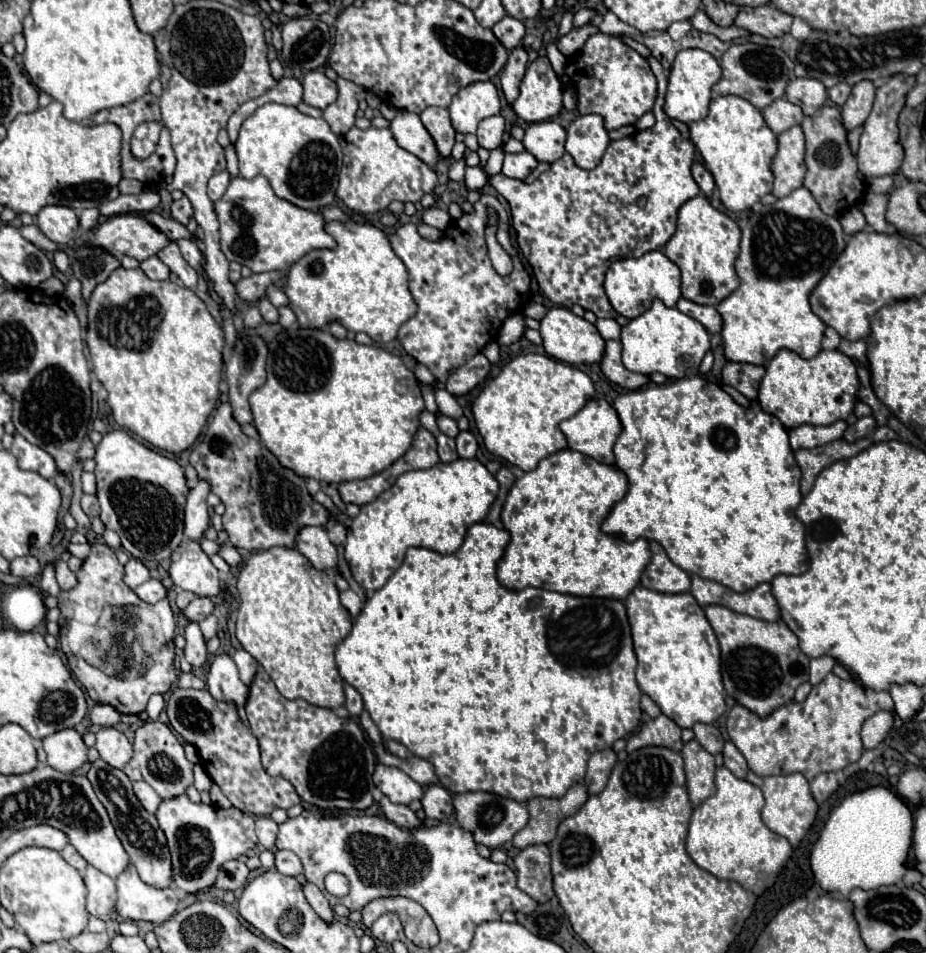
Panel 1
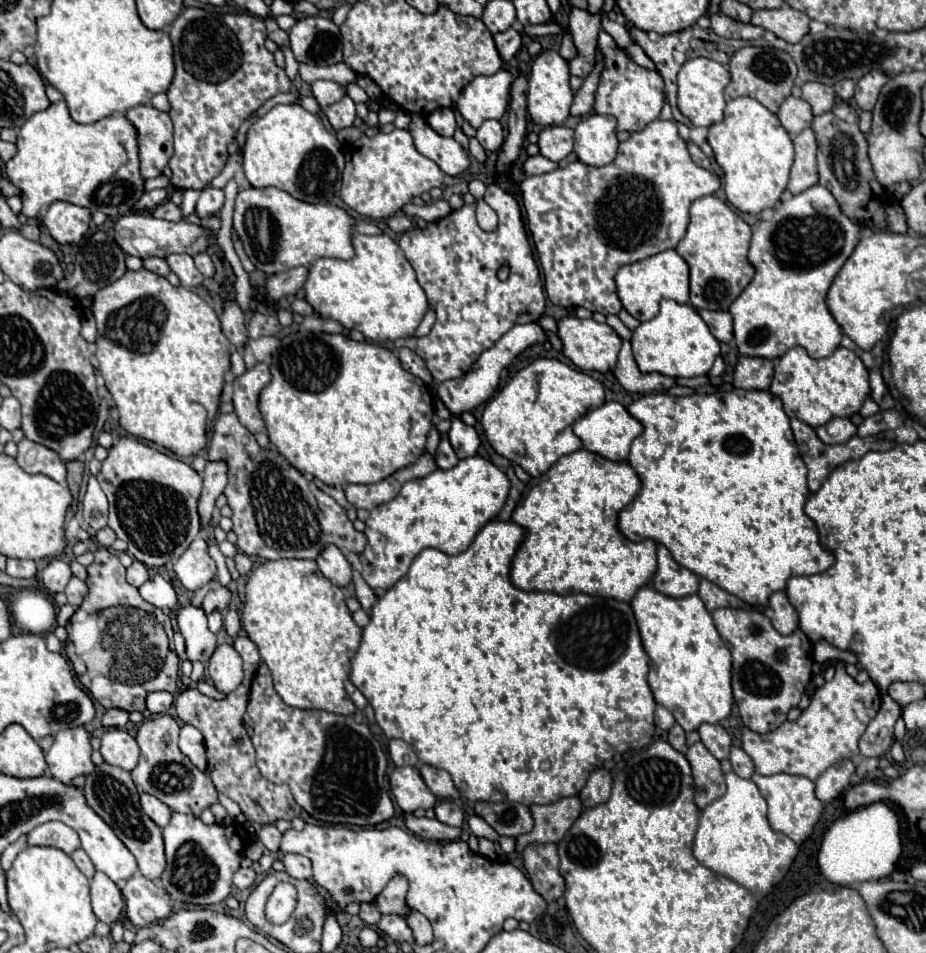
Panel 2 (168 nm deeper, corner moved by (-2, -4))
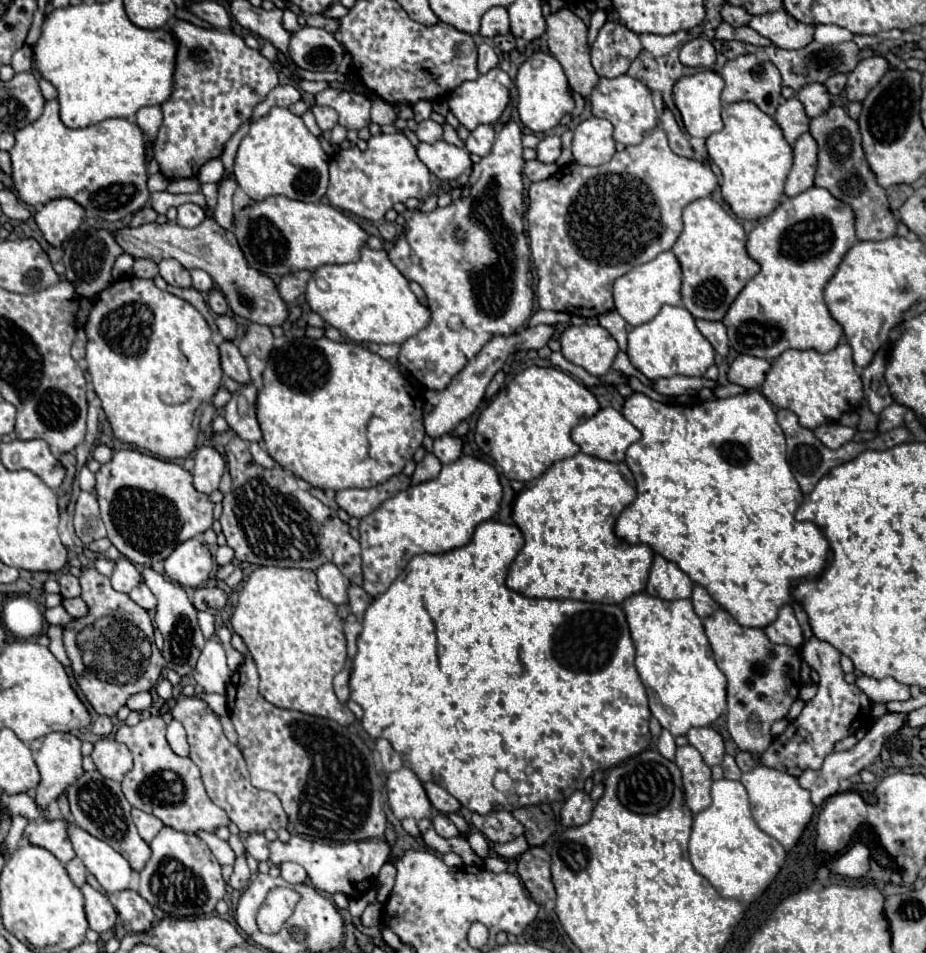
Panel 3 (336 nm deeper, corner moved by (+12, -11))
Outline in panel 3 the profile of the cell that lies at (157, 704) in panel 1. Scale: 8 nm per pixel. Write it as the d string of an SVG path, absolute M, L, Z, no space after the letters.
M139 692L139 694L133 694L133 696L127 700L127 706L129 706L129 710L135 710L135 712L145 712L147 708L151 708L151 706L153 706L151 694L149 694L149 692Z

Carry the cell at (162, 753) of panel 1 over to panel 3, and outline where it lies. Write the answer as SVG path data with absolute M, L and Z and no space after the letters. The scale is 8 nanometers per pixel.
M161 716L143 718L137 726L121 726L115 740L125 744L133 754L133 770L123 778L123 794L127 802L143 812L157 816L165 826L179 832L193 834L197 830L213 832L219 826L227 826L231 820L227 814L215 806L201 782L199 768L189 760L171 752L165 740L165 720Z

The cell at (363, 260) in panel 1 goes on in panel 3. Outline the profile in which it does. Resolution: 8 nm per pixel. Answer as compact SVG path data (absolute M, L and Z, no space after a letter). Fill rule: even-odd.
M367 246L361 248L361 258L357 262L341 264L341 266L319 266L311 280L307 282L305 290L307 304L313 312L317 312L329 326L345 332L349 340L353 342L377 342L377 344L403 344L407 338L415 336L421 328L429 324L429 308L419 304L415 294L409 288L409 282L403 278L403 274L391 264L385 250L371 250ZM322 282L327 282L326 288L322 288Z

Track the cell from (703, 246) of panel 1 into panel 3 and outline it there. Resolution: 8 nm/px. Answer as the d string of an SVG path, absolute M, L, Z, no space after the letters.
M699 198L691 204L685 206L683 210L683 232L677 238L675 246L671 248L673 254L677 256L681 270L683 270L683 286L681 286L681 298L683 306L691 312L693 318L703 318L703 320L721 320L725 312L729 310L731 302L737 298L741 288L759 272L759 264L753 262L747 252L745 252L745 230L743 226L727 214L715 200L711 198Z

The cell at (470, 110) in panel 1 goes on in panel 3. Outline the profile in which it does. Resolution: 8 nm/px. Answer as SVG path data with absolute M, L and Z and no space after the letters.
M493 68L481 74L479 80L463 82L455 88L449 98L449 110L467 130L475 130L481 124L493 124L503 114L509 102L511 78L501 70Z

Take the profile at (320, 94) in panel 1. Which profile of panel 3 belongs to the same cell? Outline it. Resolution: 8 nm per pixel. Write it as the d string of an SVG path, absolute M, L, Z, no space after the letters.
M327 88L315 96L315 104L335 108L339 112L339 118L345 128L361 130L371 124L371 118L369 118L371 100L367 96L347 92L347 90Z

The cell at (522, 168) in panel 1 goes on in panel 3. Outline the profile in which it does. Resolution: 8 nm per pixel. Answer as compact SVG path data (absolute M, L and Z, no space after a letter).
M531 160L531 162L525 162L523 172L531 182L539 182L539 180L547 180L549 176L553 176L557 172L557 164L543 164L539 160Z

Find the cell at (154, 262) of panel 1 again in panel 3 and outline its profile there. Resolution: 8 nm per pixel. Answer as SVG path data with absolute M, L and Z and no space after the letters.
M139 258L139 260L135 260L135 266L133 266L133 274L137 276L137 278L155 278L157 276L157 272L159 272L159 268L157 268L157 264L153 262L153 260L143 260L143 258Z

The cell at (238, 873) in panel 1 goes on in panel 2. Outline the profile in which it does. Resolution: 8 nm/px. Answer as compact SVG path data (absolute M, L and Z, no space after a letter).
M239 869L235 873L235 877L233 877L233 883L239 889L247 889L247 887L251 887L255 883L255 879L257 879L257 873L253 869Z

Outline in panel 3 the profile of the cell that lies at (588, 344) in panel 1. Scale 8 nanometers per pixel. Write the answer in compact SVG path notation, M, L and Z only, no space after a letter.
M569 326L563 330L561 354L591 376L603 376L619 350L615 338L601 326Z

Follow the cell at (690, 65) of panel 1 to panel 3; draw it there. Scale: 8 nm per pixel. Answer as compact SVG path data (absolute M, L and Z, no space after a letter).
M701 70L691 76L681 76L673 86L673 100L677 110L681 112L683 126L691 136L707 138L713 132L719 132L723 128L721 122L721 94L723 90L723 78L713 70Z

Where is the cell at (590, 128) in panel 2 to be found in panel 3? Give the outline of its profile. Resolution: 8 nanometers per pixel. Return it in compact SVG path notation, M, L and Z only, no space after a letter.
M589 118L573 130L573 156L581 166L607 164L615 154L613 126L603 118Z

